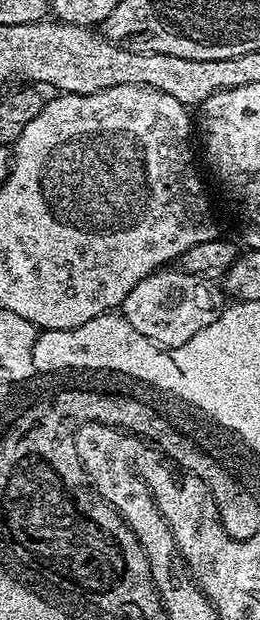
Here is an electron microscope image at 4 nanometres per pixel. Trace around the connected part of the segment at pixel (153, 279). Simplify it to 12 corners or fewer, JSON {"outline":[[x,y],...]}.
{"outline":[[164,267],[121,312],[156,345],[187,343],[223,314],[212,278]]}

